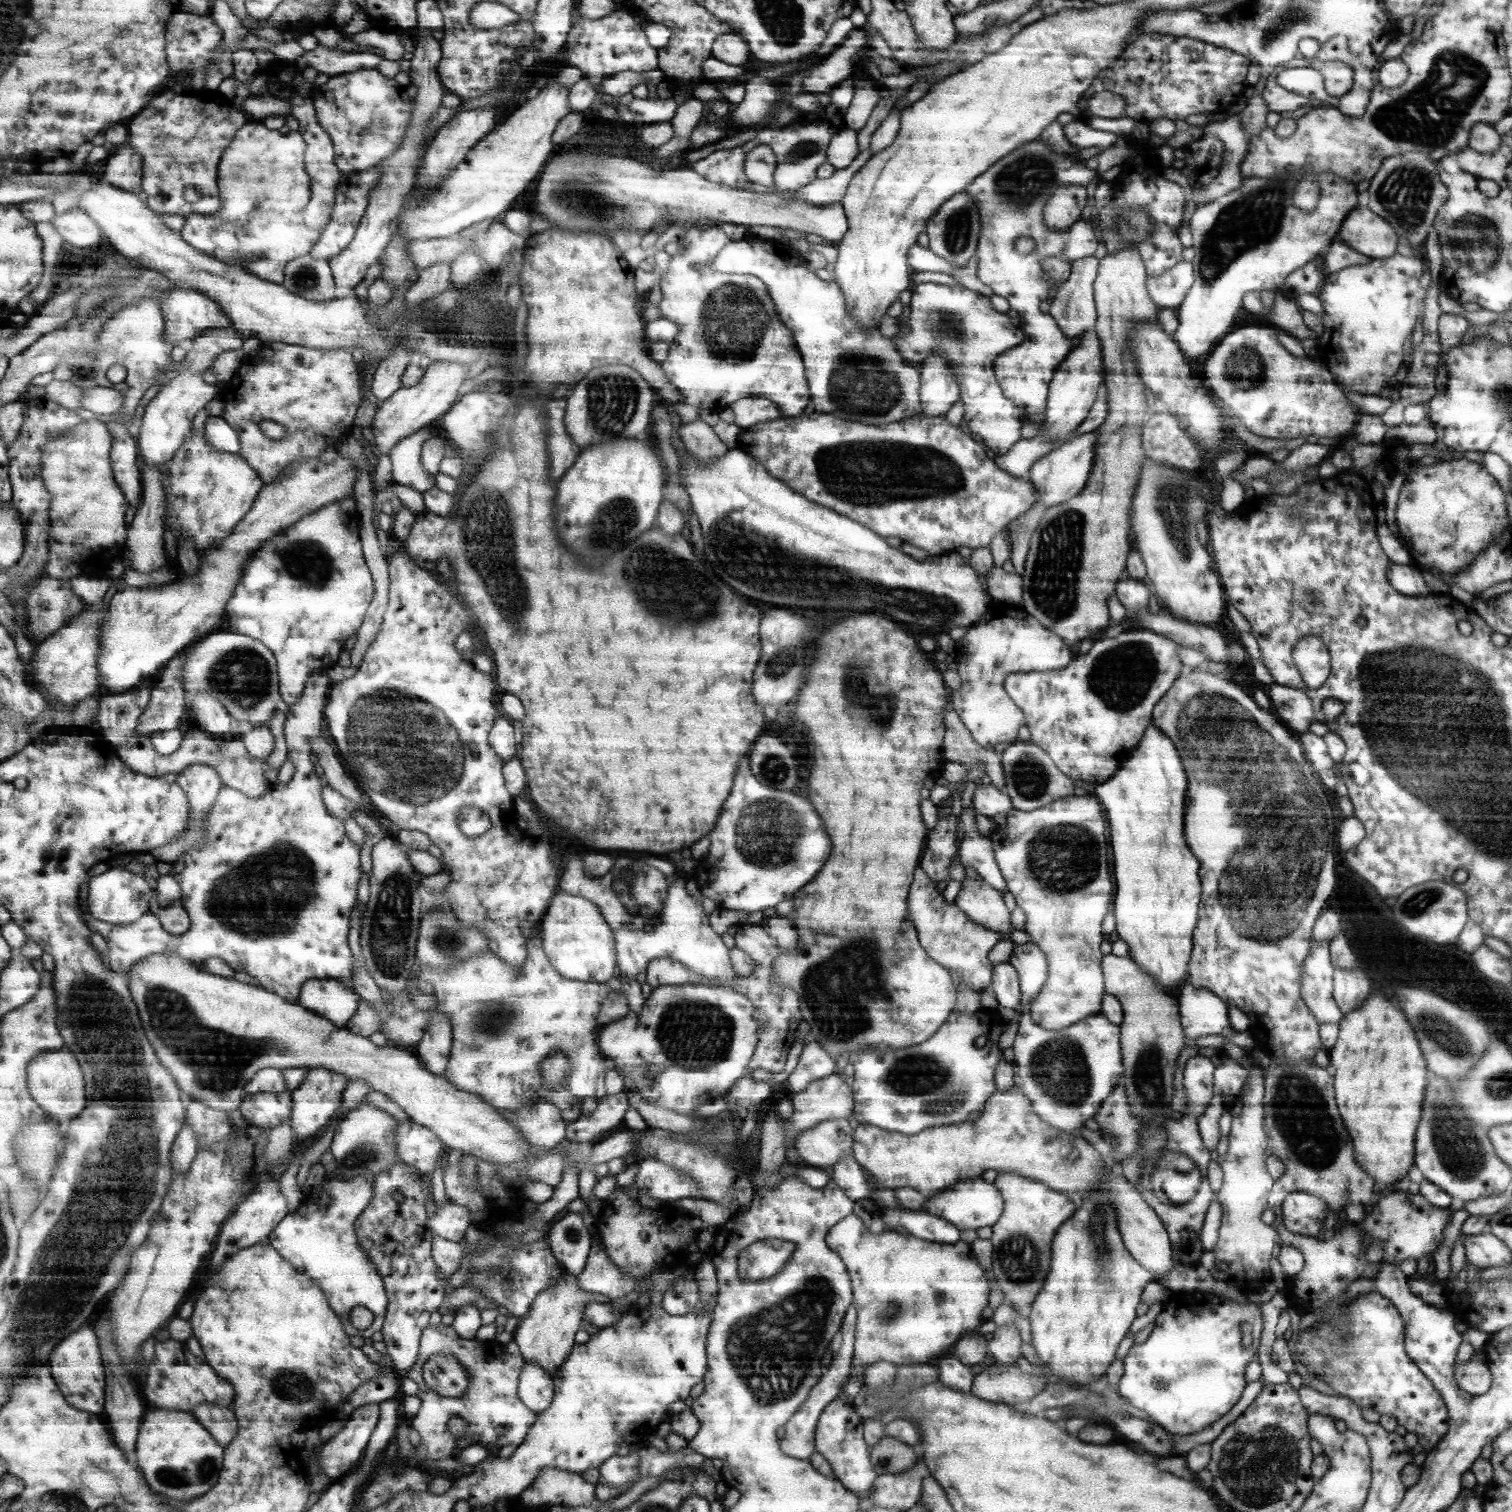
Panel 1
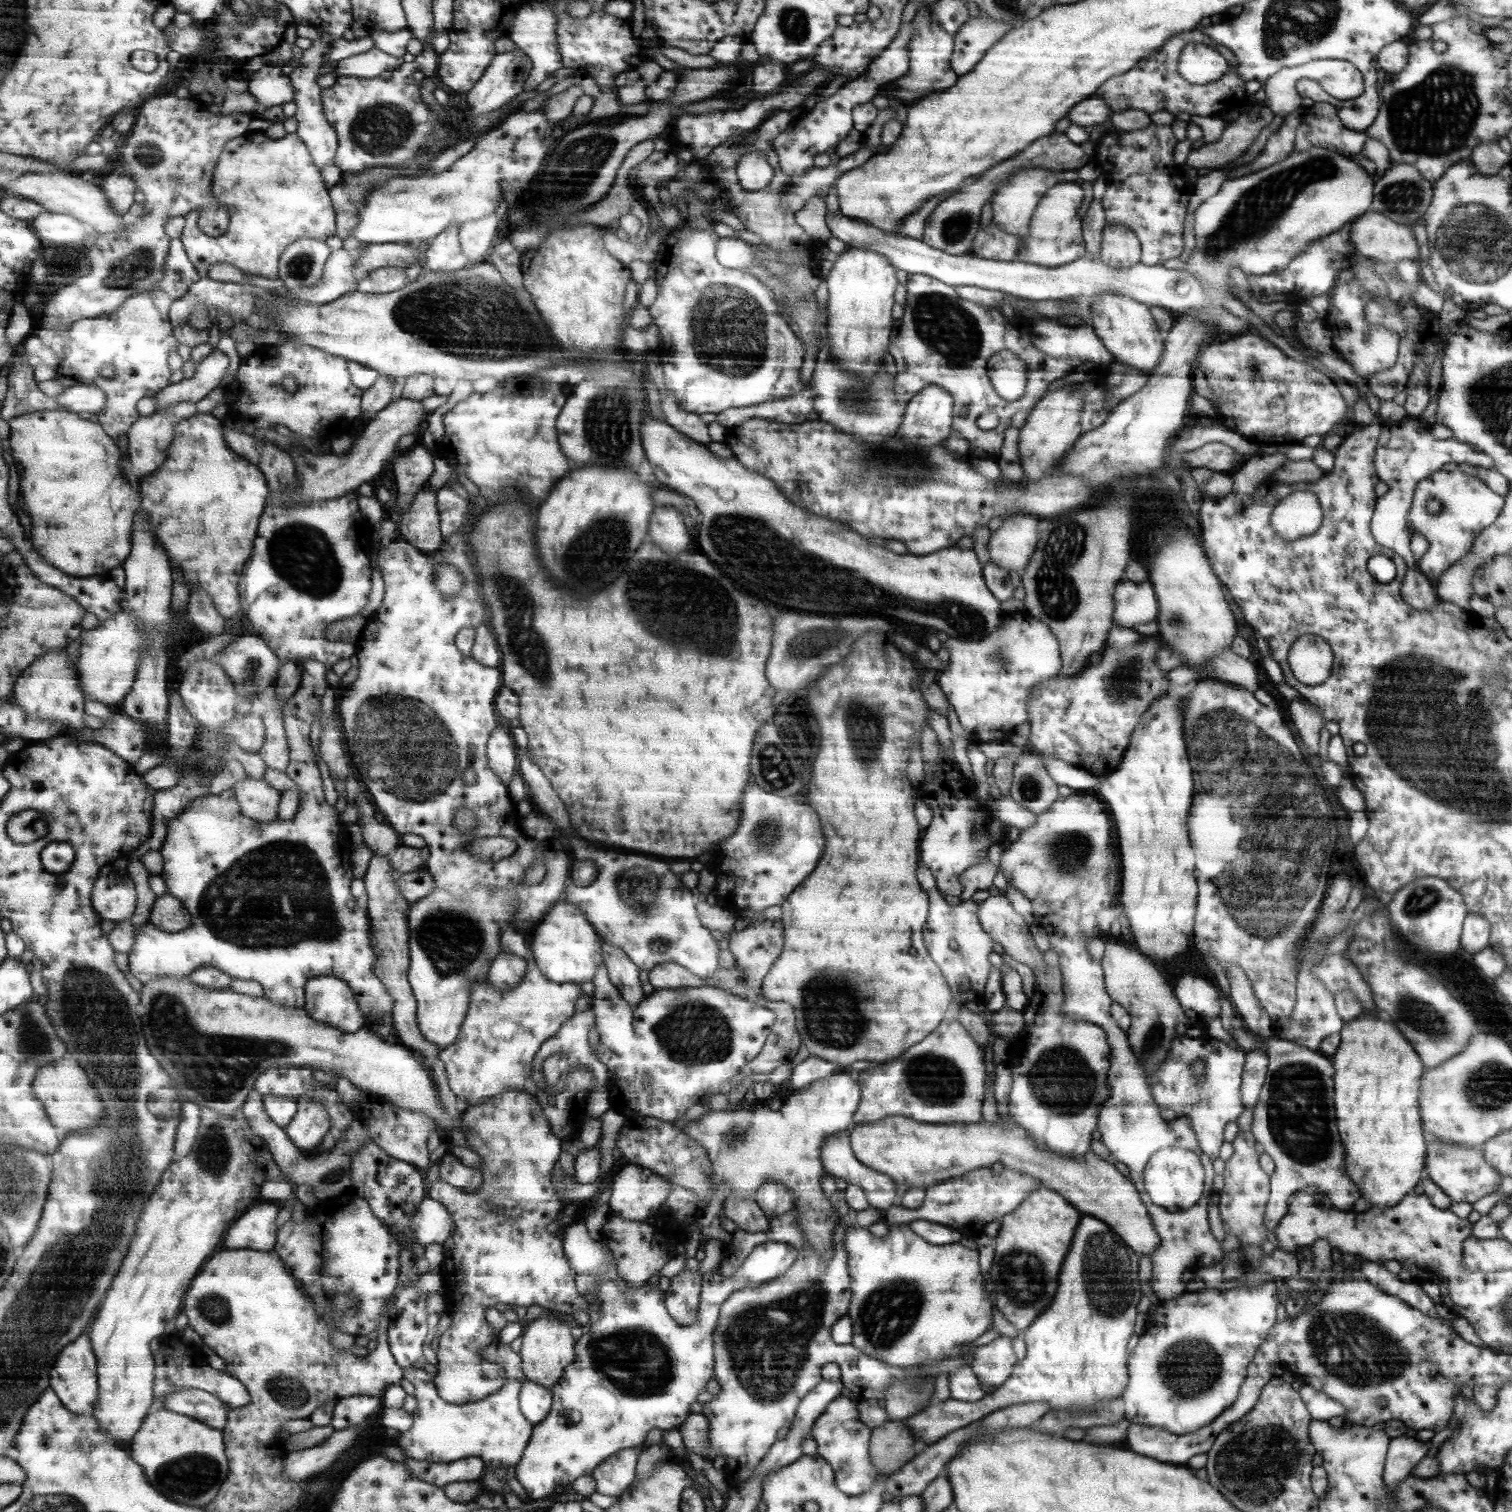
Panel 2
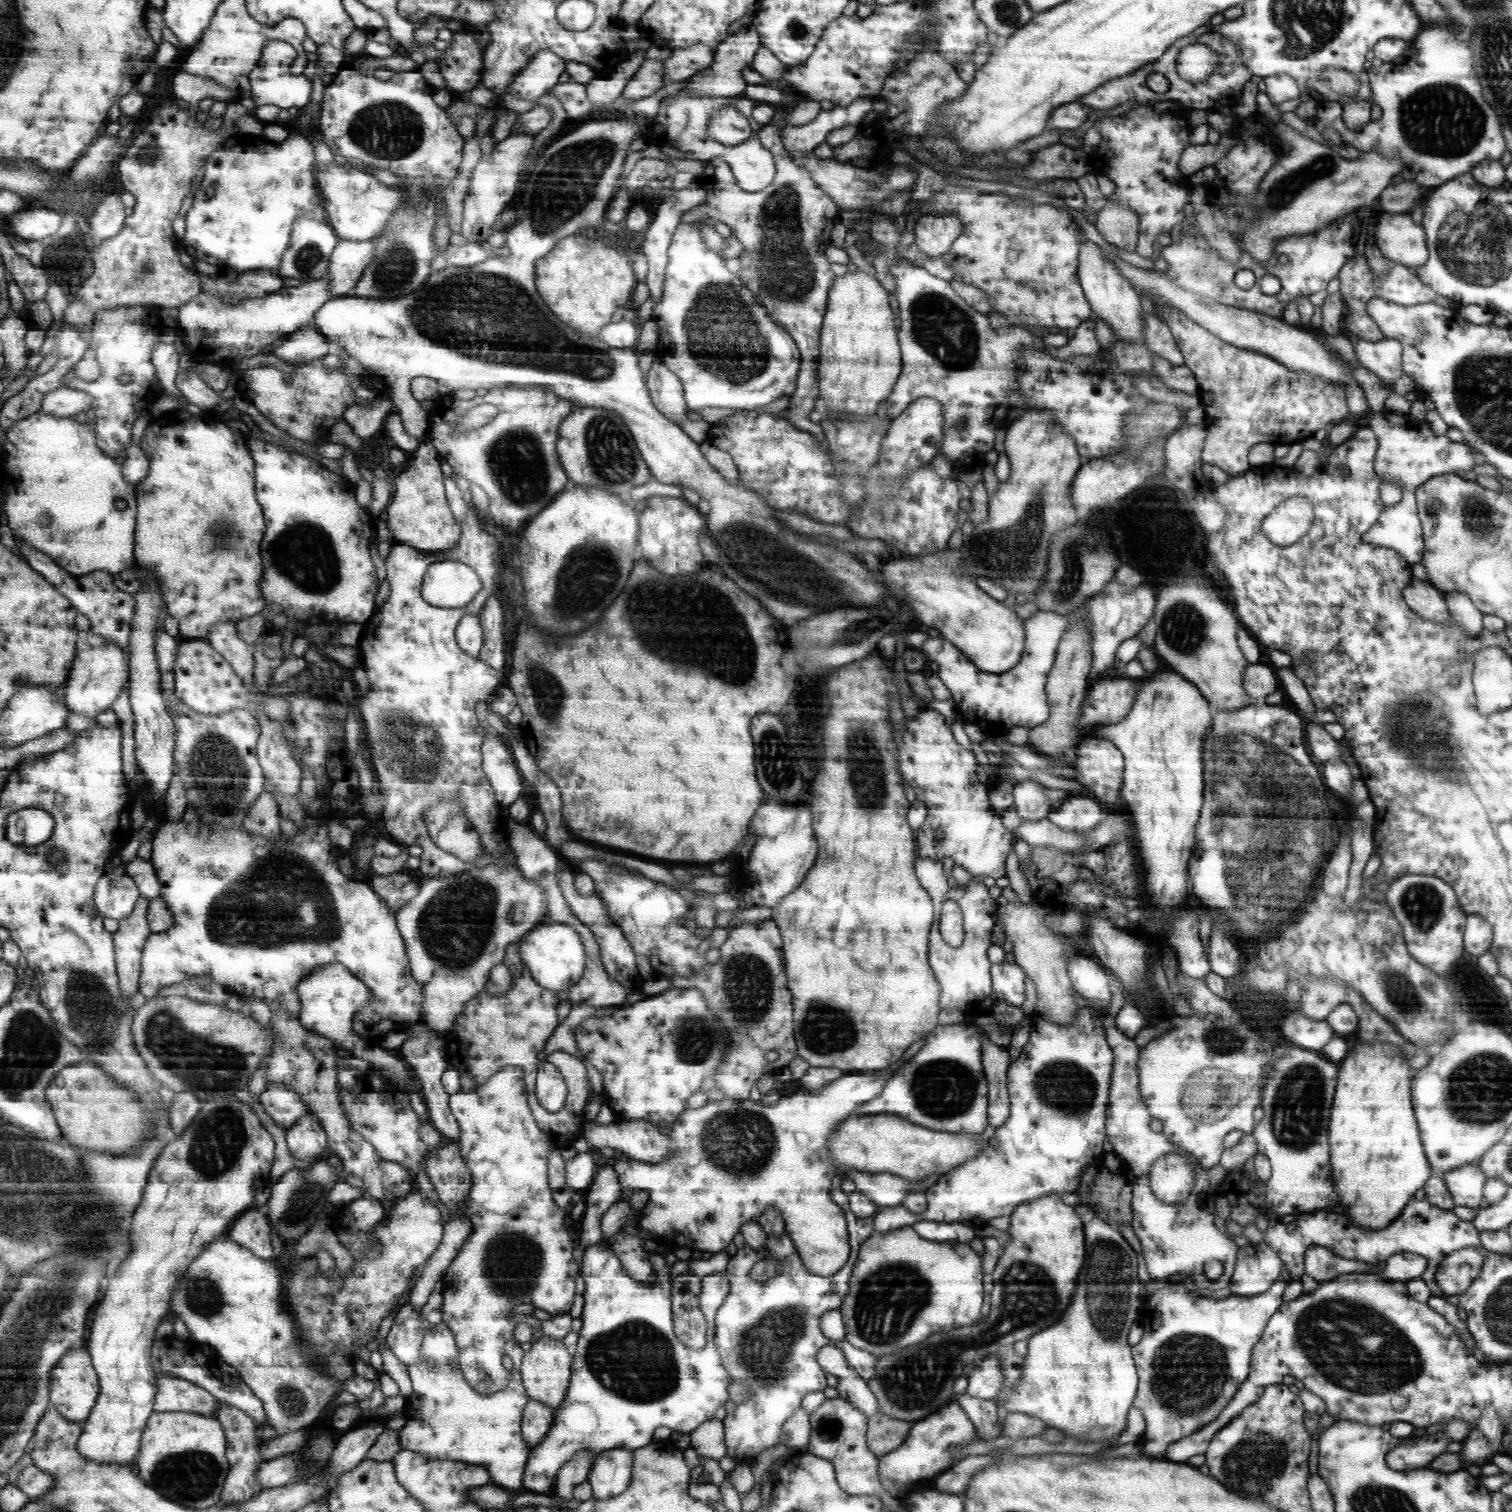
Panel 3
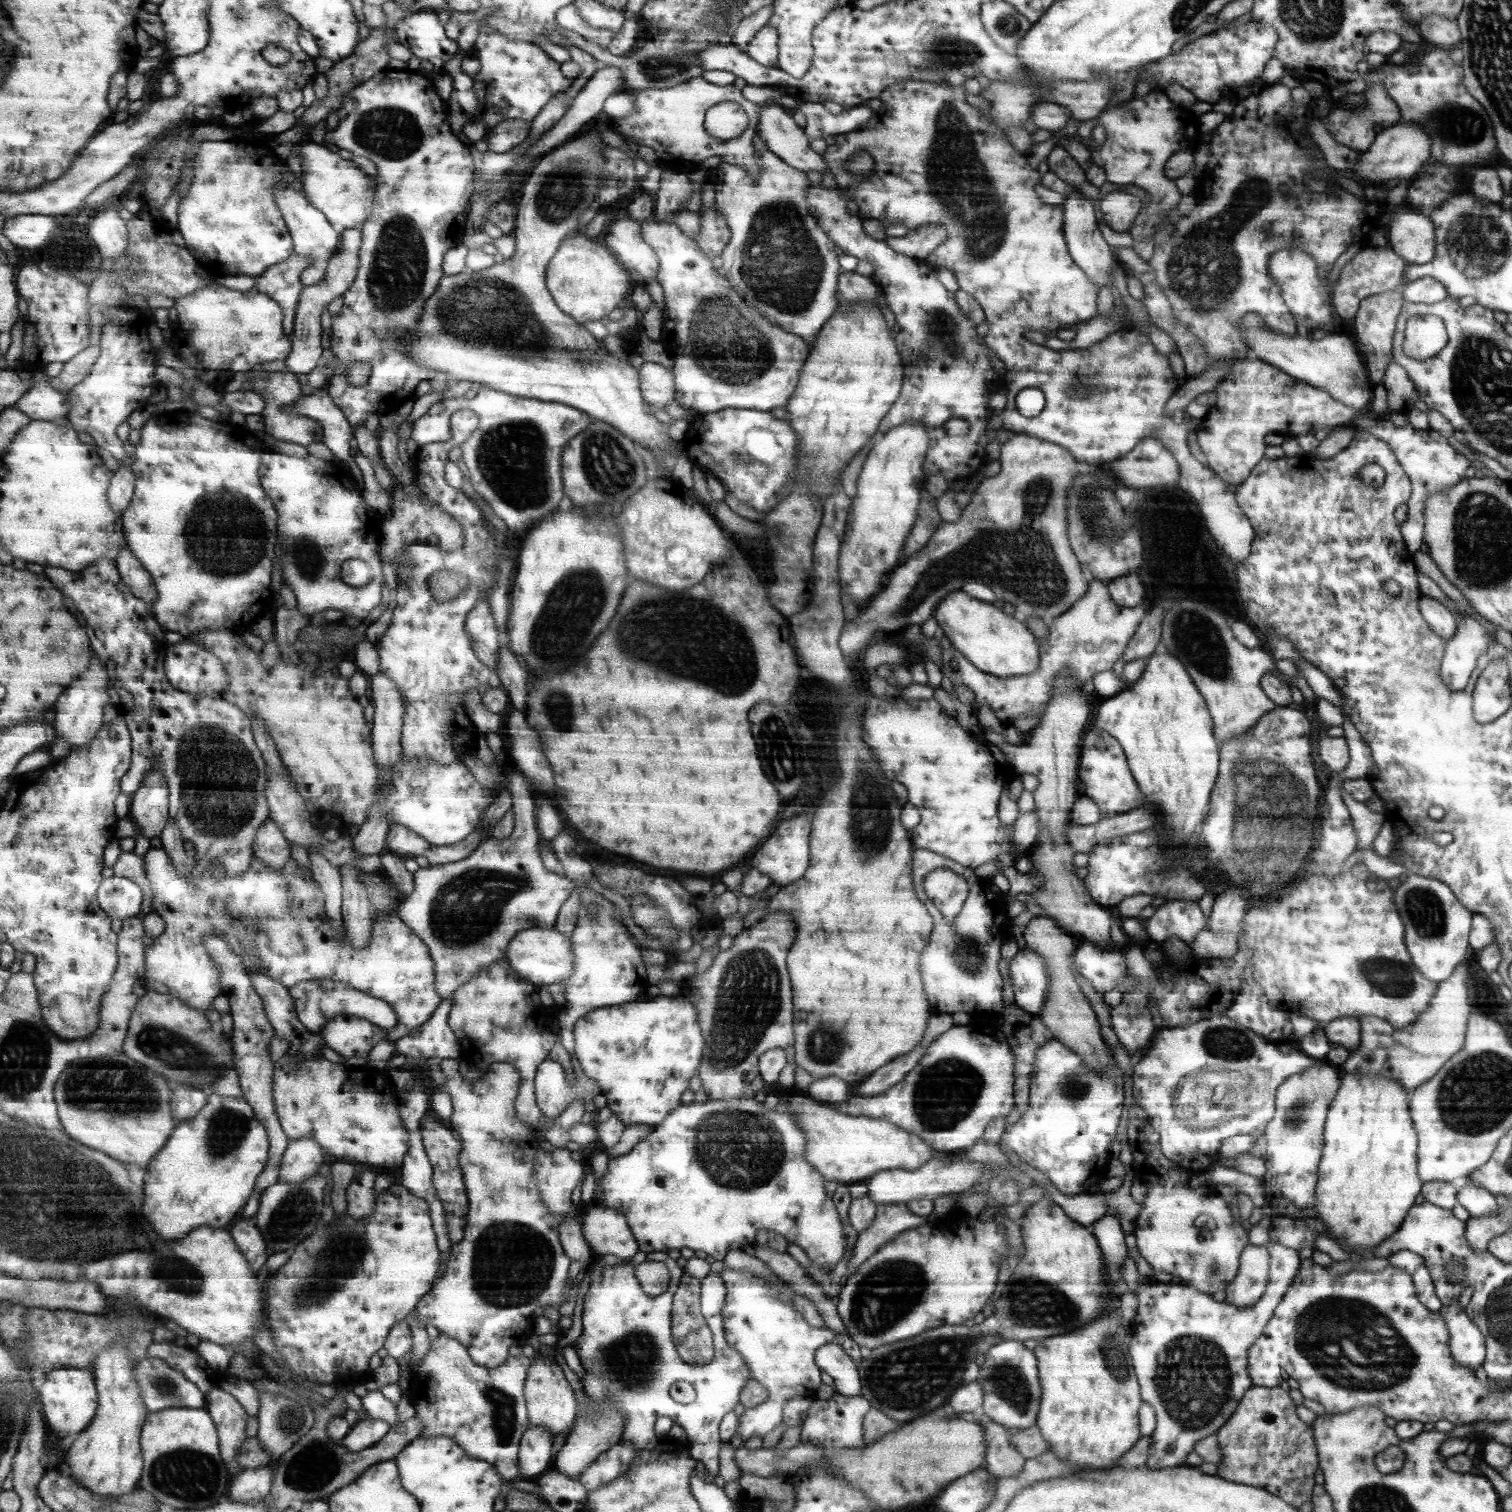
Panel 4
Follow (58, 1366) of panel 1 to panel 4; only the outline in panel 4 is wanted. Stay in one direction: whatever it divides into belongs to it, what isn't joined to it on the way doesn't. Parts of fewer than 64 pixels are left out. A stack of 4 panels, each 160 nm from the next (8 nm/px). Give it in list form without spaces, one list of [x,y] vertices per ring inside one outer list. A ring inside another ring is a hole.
[[[55,1369],[44,1377],[39,1393],[39,1402],[49,1432],[55,1436],[72,1440],[87,1429],[96,1417],[100,1405],[99,1391],[93,1370],[89,1369]]]

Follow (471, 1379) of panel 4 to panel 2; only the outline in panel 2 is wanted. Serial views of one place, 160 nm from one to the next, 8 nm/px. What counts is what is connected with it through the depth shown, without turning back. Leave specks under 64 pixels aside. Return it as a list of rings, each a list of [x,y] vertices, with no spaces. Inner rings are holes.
[[[499,1338],[485,1347],[482,1354],[489,1362],[501,1366],[507,1381],[496,1393],[477,1402],[447,1402],[441,1398],[433,1376],[414,1366],[404,1369],[405,1378],[416,1386],[414,1396],[417,1400],[417,1409],[412,1413],[414,1422],[411,1428],[399,1434],[394,1441],[408,1458],[427,1462],[447,1464],[464,1458],[481,1457],[486,1462],[488,1470],[493,1471],[500,1483],[509,1490],[508,1494],[502,1495],[506,1500],[505,1505],[509,1508],[521,1508],[524,1502],[509,1489],[505,1483],[505,1476],[509,1466],[516,1468],[520,1464],[525,1449],[532,1440],[534,1424],[520,1407],[520,1392],[528,1378],[520,1353],[515,1352],[509,1344],[503,1344]]]

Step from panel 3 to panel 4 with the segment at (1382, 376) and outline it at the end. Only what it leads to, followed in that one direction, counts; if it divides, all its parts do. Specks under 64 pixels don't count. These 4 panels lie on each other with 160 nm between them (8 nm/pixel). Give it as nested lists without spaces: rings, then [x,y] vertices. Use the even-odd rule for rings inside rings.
[[[1427,314],[1411,318],[1411,332],[1405,332],[1403,355],[1414,363],[1434,357],[1447,344],[1446,328],[1438,316]],[[1392,354],[1385,367],[1382,385],[1386,392],[1389,412],[1407,415],[1407,412],[1413,410],[1413,403],[1419,398],[1419,391],[1409,380],[1404,367],[1399,366],[1392,358]]]

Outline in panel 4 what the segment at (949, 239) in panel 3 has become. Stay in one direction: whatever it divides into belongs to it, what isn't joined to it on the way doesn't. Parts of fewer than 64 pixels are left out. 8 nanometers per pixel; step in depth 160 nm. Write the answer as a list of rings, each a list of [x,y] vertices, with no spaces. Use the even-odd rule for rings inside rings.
[[[927,225],[925,228],[908,229],[901,237],[885,237],[884,241],[901,254],[923,260],[932,253],[938,244],[945,240],[945,237],[944,226]]]

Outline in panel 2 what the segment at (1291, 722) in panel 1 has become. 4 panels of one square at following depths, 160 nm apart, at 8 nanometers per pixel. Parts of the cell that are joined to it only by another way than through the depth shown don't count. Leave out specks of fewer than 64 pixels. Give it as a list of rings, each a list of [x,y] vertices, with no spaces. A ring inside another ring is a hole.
[[[1292,699],[1287,706],[1289,720],[1297,728],[1297,734],[1305,746],[1313,754],[1318,754],[1319,730],[1324,725],[1324,720],[1320,713],[1316,712],[1313,707],[1299,699]]]

